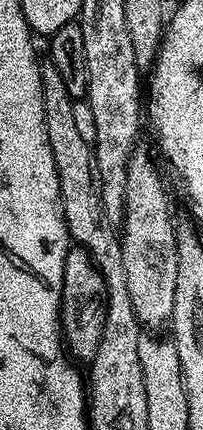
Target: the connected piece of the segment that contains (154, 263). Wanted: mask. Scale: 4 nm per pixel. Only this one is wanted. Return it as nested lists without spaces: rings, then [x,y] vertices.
[[[143,143],[136,144],[134,151],[129,159],[129,171],[125,171],[125,215],[121,226],[121,236],[119,246],[121,247],[121,259],[125,263],[125,283],[129,283],[129,300],[133,303],[133,311],[137,315],[140,326],[147,331],[159,331],[159,329],[170,322],[173,315],[173,298],[175,288],[177,288],[177,235],[175,234],[176,218],[171,218],[171,201],[167,198],[167,189],[163,186],[163,177],[159,174],[159,169],[155,166],[155,161],[151,158],[149,150],[143,146]]]

